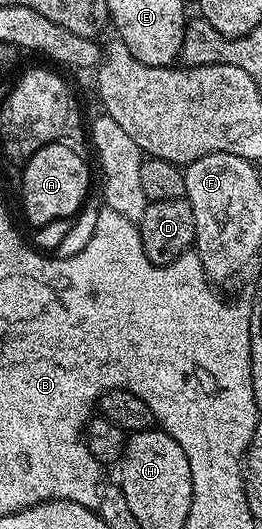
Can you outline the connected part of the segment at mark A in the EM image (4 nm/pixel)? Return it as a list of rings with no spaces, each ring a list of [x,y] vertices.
[[[54,141],[40,147],[21,166],[22,213],[30,225],[50,225],[53,221],[73,218],[88,200],[90,169],[86,161],[73,149],[73,144]]]

